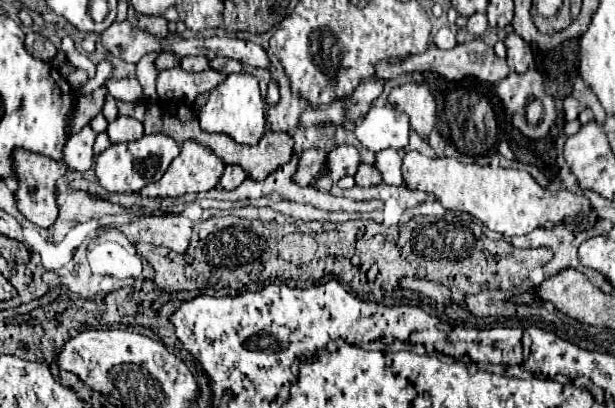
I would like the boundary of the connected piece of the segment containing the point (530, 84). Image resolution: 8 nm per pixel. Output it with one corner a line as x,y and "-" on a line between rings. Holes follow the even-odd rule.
531,66
525,74
509,74
501,82
495,84
499,98
503,100
505,108
513,114
513,126
525,134
527,138
543,138
547,136
549,128
557,118
555,100
545,92
545,78
543,72
-
531,100
539,100
545,110
545,124
529,124
527,120
527,106

